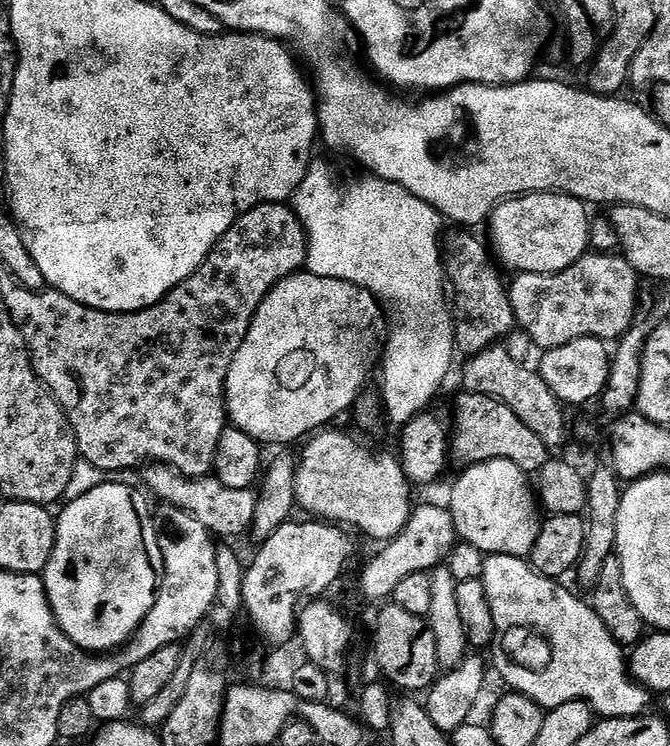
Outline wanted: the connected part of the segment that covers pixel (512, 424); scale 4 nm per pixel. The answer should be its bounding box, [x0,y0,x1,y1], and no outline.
[450,391,550,474]

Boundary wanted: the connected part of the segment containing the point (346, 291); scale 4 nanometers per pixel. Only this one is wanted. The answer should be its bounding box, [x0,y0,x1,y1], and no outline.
[224,270,382,446]

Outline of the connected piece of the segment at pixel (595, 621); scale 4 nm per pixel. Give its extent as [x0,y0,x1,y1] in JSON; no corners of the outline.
[484,554,650,720]

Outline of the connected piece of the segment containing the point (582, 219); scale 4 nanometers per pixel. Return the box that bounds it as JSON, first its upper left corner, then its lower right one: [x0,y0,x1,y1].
[490,192,590,276]

